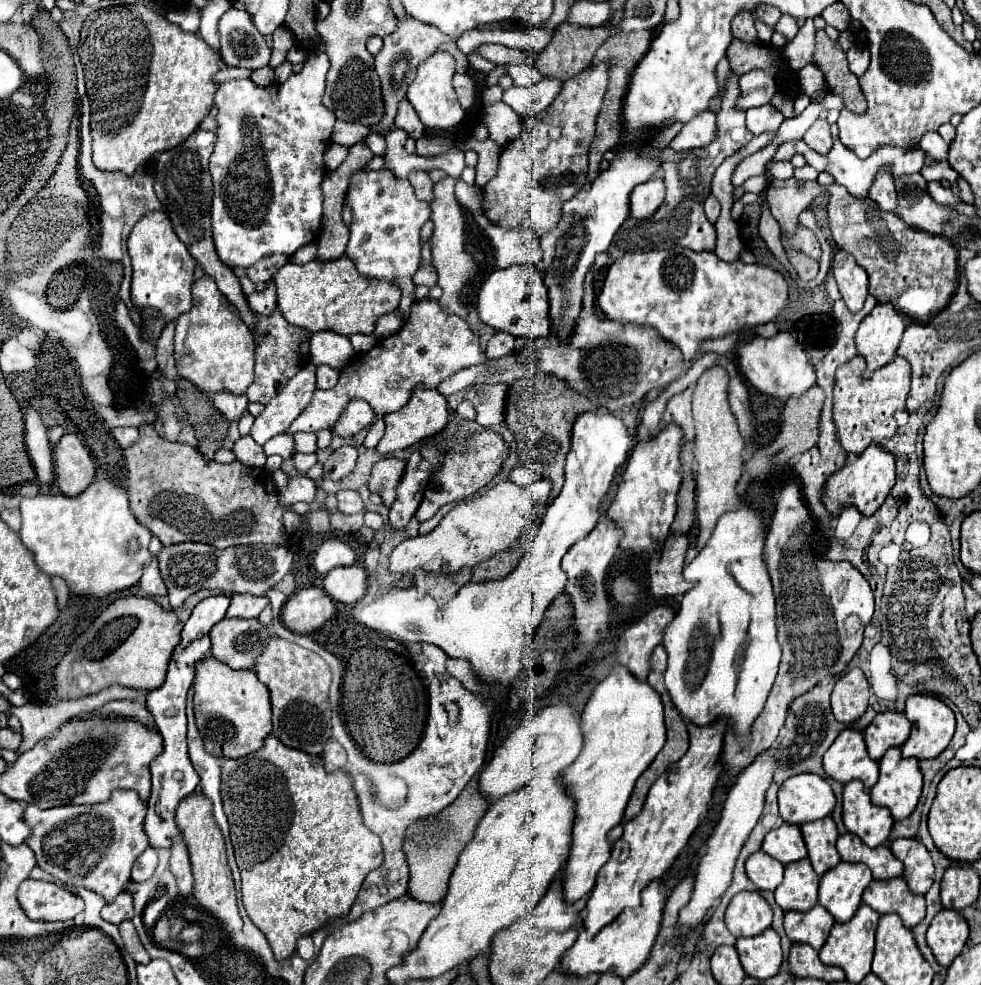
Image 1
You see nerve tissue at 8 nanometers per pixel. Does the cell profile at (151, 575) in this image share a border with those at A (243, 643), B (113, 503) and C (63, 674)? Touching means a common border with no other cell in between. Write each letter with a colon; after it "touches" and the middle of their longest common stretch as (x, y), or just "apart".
A: apart
B: touches (143, 569)
C: touches (147, 596)

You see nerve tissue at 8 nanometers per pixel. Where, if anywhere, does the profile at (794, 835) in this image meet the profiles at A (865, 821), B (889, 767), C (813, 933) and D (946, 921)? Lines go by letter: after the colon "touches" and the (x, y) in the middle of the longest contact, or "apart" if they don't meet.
A: apart
B: apart
C: apart
D: apart

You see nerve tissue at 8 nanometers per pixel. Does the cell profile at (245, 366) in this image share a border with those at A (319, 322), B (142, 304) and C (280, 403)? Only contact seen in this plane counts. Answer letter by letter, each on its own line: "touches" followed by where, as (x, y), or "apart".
A: apart
B: touches (190, 303)
C: apart

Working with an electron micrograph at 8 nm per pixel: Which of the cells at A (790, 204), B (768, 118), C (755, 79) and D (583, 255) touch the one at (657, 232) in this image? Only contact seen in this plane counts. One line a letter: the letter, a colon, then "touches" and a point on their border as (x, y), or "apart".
A: apart
B: touches (746, 126)
C: touches (739, 96)
D: touches (611, 241)

